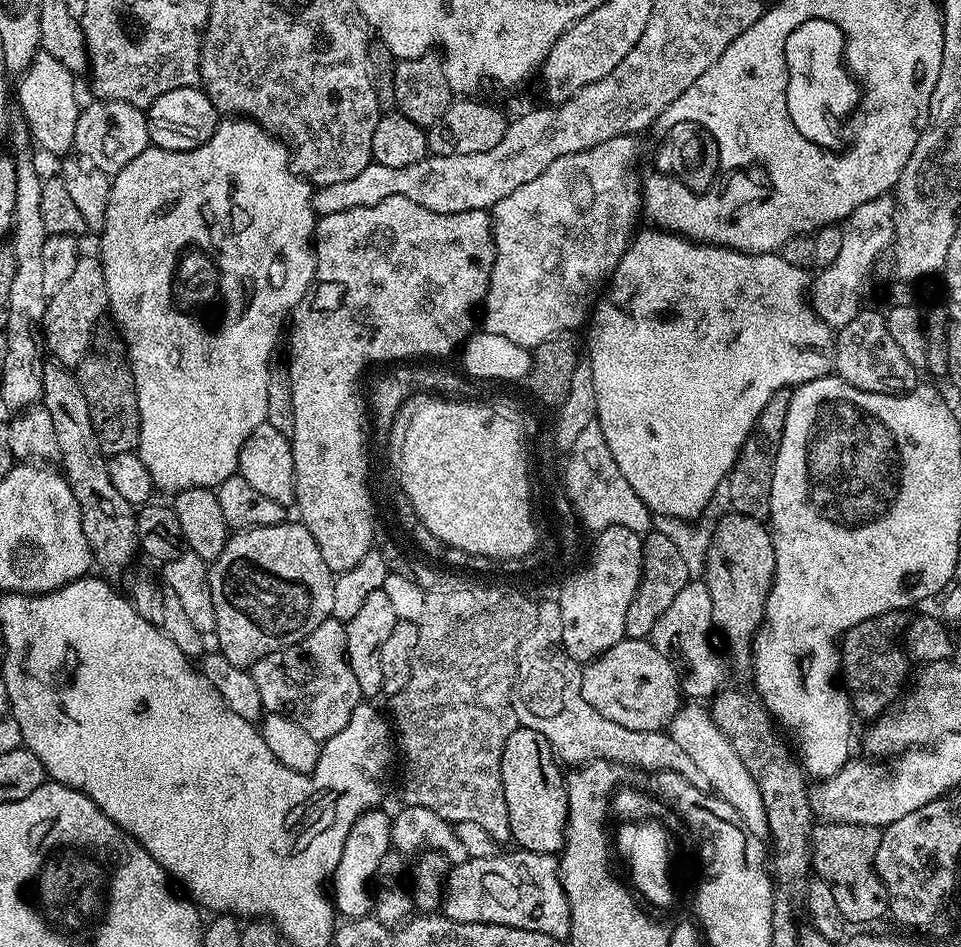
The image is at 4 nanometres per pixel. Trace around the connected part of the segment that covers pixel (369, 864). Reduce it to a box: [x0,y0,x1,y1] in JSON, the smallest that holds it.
[330,806,392,918]

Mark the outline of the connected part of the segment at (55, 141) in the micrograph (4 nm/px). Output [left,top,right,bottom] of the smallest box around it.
[14,50,82,157]

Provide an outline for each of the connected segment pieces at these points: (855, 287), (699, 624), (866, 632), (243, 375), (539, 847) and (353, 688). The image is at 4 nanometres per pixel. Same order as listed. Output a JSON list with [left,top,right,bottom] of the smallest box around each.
[[810,195,896,330],[651,578,724,702],[840,611,910,722],[98,118,318,494],[502,727,568,854],[250,620,362,742]]

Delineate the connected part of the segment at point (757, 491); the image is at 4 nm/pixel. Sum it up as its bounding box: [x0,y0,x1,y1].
[726,389,793,521]

